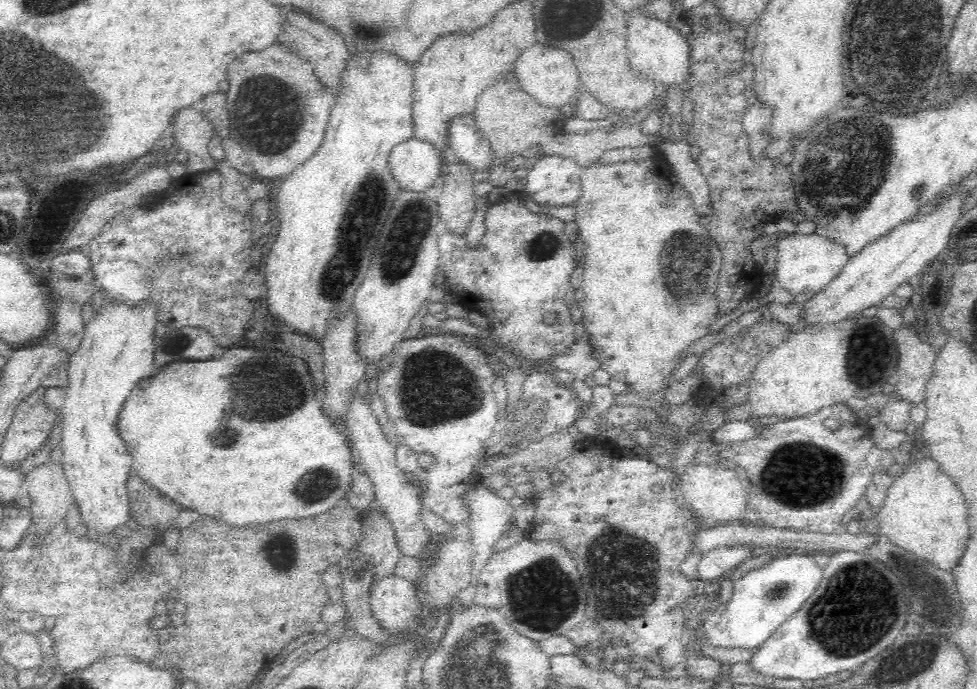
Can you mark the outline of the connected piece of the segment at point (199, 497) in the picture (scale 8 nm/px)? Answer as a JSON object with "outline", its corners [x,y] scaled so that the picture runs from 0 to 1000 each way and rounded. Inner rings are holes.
{"outline":[[[233,505],[231,508],[233,511],[225,522],[180,524],[178,528],[168,530],[160,538],[158,549],[143,552],[143,557],[137,562],[134,573],[125,589],[120,620],[123,634],[127,639],[128,649],[137,665],[137,679],[141,682],[141,688],[149,700],[154,700],[156,705],[166,711],[166,716],[170,717],[172,723],[182,726],[184,731],[188,731],[188,737],[200,740],[206,747],[213,747],[214,750],[223,749],[231,761],[237,763],[252,763],[262,761],[262,758],[273,759],[276,755],[282,756],[282,752],[303,755],[325,749],[325,746],[336,743],[346,729],[356,723],[356,714],[358,716],[362,697],[360,684],[363,681],[363,659],[361,652],[358,652],[359,646],[354,640],[352,628],[347,627],[342,620],[342,610],[332,598],[331,583],[328,575],[323,575],[325,569],[321,554],[319,554],[319,546],[317,546],[317,537],[315,537],[313,525],[309,520],[303,520],[295,511],[280,508],[280,505],[276,505],[276,508]]]}

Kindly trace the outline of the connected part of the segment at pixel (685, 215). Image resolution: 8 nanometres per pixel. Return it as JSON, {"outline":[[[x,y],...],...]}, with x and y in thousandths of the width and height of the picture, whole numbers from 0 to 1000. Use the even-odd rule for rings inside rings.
{"outline":[[[672,213],[671,219],[659,229],[659,232],[639,232],[629,238],[616,238],[610,234],[601,244],[596,242],[593,248],[593,266],[595,270],[594,282],[590,293],[585,295],[590,306],[590,324],[592,325],[591,344],[598,353],[598,369],[600,383],[598,383],[598,396],[592,411],[599,427],[594,440],[596,450],[595,469],[598,473],[600,485],[604,485],[607,502],[609,504],[608,515],[616,524],[616,536],[624,541],[626,552],[640,554],[647,562],[647,570],[658,569],[660,575],[668,570],[678,569],[684,560],[682,549],[696,531],[700,522],[700,511],[711,495],[725,488],[729,463],[734,459],[734,438],[730,435],[730,421],[734,414],[733,403],[739,386],[738,366],[731,350],[728,348],[725,337],[716,324],[718,313],[713,309],[711,296],[706,279],[702,277],[694,257],[689,251],[688,241],[684,238],[680,222]]]}

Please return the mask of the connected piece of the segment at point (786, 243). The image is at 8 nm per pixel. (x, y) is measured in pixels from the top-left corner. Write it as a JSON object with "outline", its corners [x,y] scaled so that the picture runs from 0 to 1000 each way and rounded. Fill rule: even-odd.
{"outline":[[[813,338],[795,353],[794,408],[813,430],[827,424],[835,427],[841,422],[860,399],[871,373],[864,354],[833,338],[829,341]]]}

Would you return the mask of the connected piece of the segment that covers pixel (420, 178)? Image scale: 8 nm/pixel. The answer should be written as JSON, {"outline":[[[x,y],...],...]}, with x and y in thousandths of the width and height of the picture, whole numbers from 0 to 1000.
{"outline":[[[422,200],[401,218],[399,247],[411,276],[440,276],[450,263],[452,244],[450,221],[440,206]]]}

